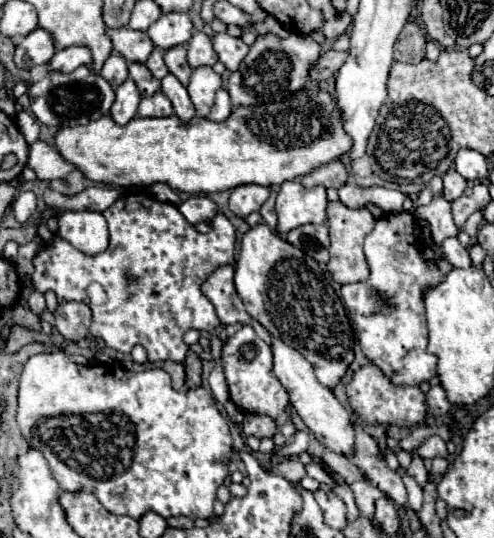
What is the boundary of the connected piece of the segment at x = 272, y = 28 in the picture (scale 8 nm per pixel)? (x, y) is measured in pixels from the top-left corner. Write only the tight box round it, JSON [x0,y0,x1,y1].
[254,16,290,38]

